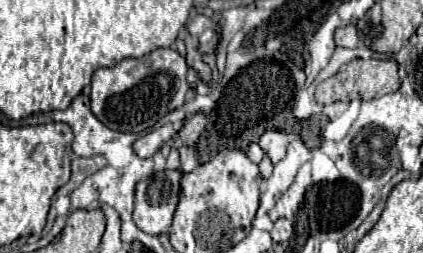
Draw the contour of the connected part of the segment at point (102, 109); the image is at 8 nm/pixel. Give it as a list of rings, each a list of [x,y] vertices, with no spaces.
[[[155,49],[141,59],[123,59],[111,69],[97,69],[91,81],[91,111],[113,131],[145,133],[161,117],[185,103],[187,65],[175,49]]]

